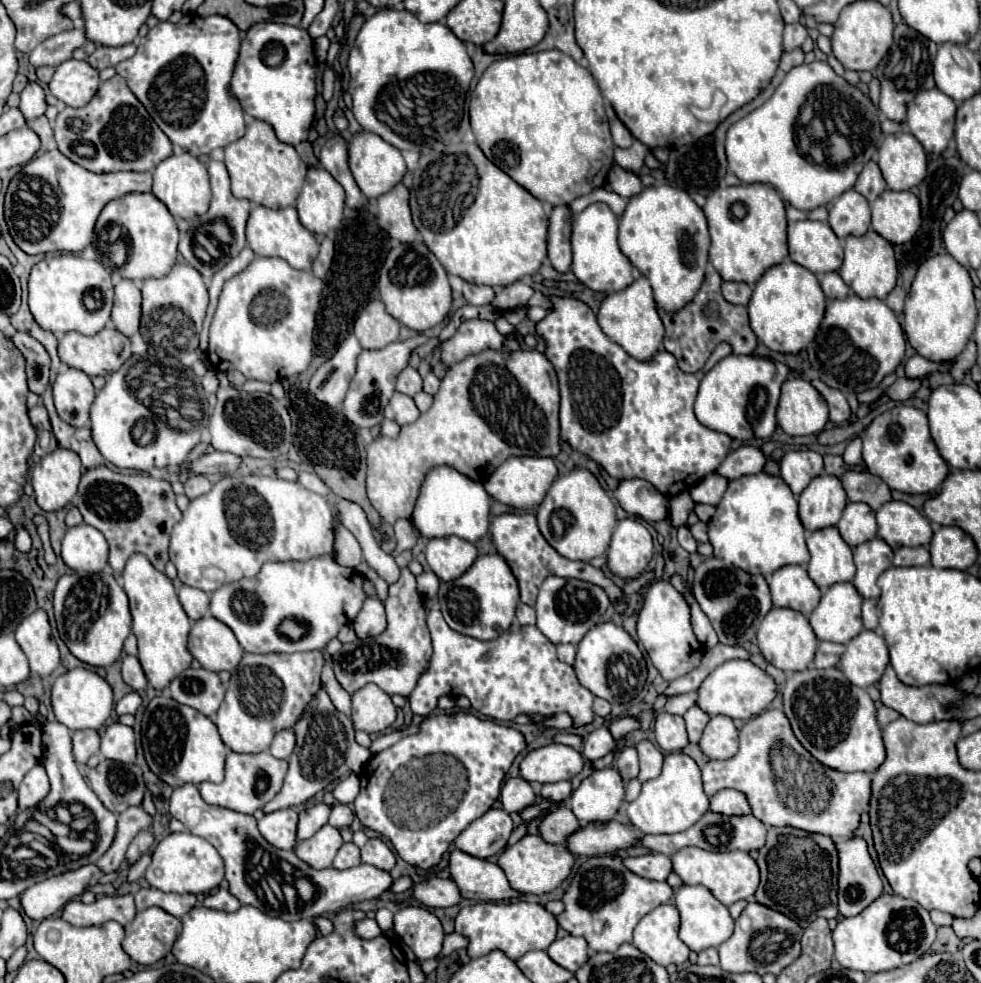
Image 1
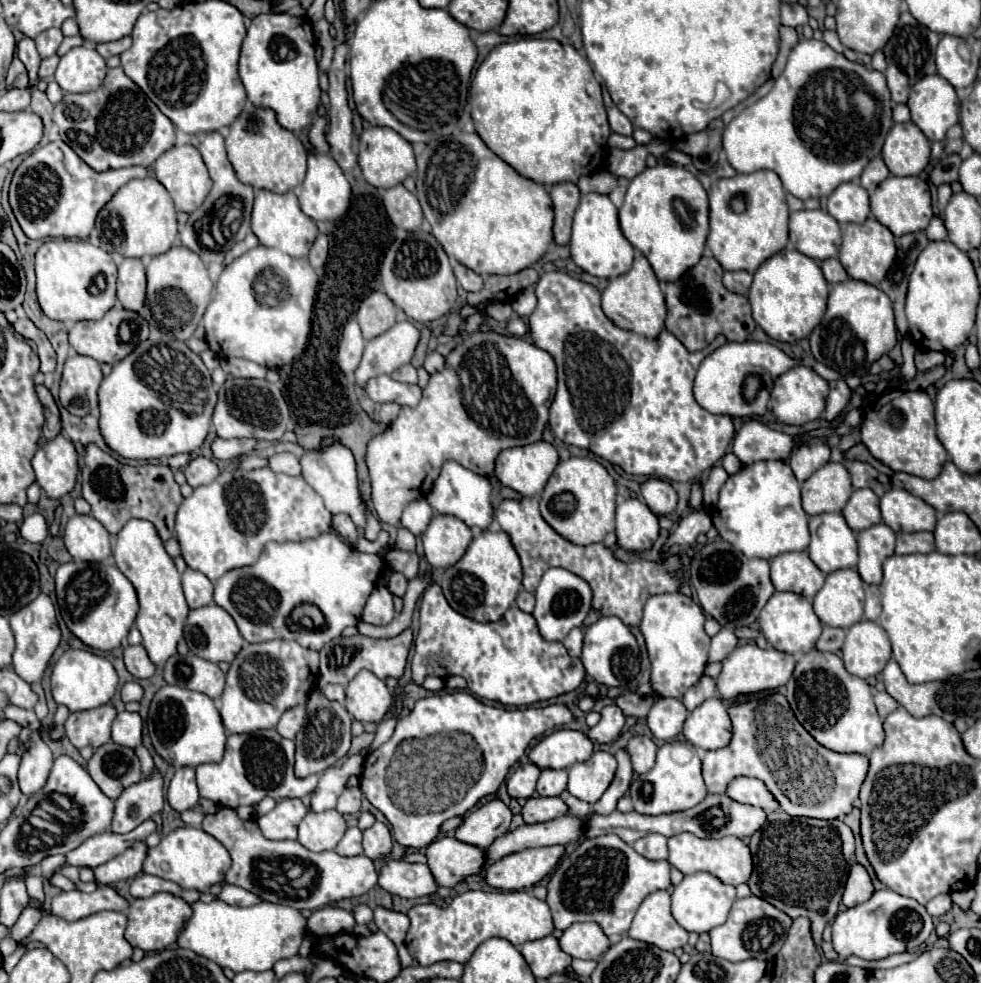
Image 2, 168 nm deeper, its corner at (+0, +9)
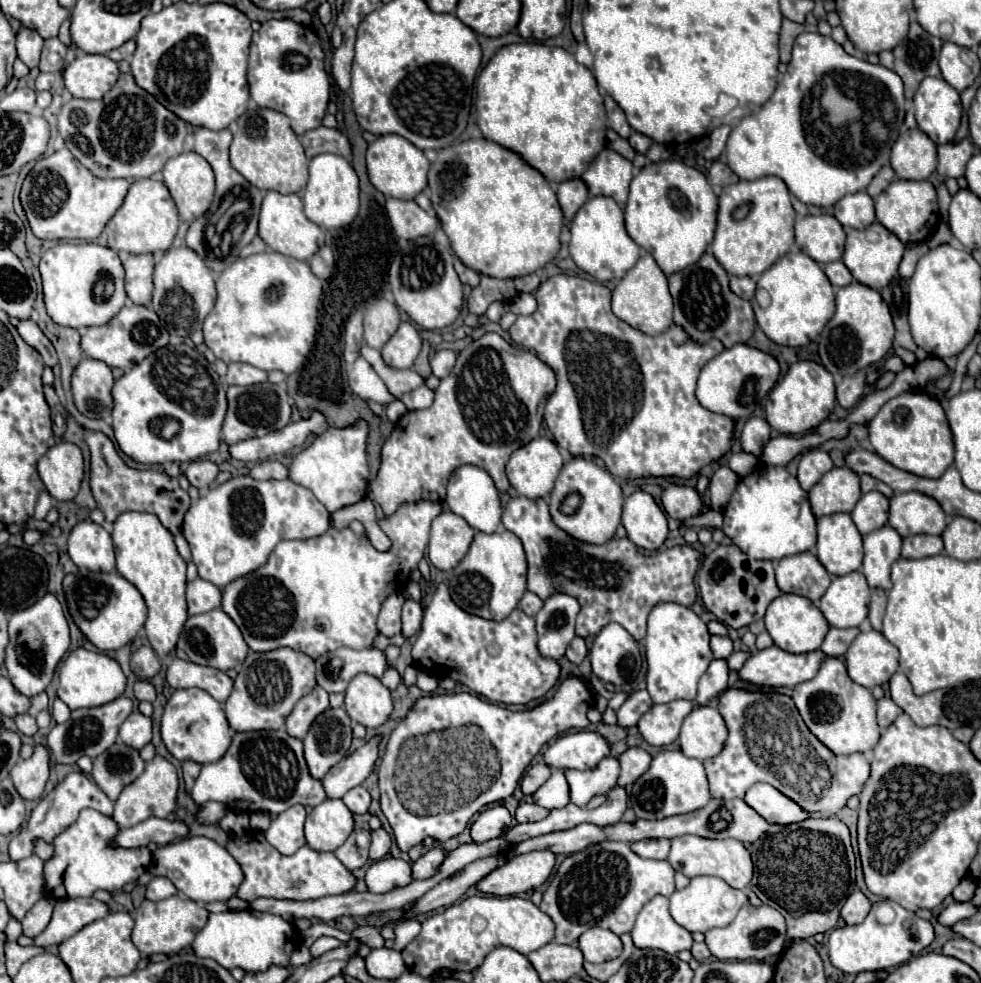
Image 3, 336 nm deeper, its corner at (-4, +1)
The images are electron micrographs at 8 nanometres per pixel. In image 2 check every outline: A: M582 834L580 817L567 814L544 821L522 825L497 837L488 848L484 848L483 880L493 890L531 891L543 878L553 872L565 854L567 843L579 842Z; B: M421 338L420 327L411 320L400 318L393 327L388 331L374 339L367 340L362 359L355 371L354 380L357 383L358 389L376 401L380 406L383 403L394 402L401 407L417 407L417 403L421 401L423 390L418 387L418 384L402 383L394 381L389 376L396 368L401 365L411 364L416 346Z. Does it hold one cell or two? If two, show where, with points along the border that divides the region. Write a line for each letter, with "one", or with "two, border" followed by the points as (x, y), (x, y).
A: two, border (563, 846), (561, 844), (550, 844), (524, 848), (517, 852), (506, 854), (485, 869)
B: two, border (388, 376), (386, 374), (372, 376), (362, 386), (361, 390)

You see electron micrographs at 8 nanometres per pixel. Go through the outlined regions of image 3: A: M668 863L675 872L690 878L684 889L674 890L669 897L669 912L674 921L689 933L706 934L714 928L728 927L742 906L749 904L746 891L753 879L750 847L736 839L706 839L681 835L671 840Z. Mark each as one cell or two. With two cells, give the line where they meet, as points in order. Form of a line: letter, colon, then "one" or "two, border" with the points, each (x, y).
A: two, border (690, 879), (699, 875), (719, 876), (731, 886), (745, 891)

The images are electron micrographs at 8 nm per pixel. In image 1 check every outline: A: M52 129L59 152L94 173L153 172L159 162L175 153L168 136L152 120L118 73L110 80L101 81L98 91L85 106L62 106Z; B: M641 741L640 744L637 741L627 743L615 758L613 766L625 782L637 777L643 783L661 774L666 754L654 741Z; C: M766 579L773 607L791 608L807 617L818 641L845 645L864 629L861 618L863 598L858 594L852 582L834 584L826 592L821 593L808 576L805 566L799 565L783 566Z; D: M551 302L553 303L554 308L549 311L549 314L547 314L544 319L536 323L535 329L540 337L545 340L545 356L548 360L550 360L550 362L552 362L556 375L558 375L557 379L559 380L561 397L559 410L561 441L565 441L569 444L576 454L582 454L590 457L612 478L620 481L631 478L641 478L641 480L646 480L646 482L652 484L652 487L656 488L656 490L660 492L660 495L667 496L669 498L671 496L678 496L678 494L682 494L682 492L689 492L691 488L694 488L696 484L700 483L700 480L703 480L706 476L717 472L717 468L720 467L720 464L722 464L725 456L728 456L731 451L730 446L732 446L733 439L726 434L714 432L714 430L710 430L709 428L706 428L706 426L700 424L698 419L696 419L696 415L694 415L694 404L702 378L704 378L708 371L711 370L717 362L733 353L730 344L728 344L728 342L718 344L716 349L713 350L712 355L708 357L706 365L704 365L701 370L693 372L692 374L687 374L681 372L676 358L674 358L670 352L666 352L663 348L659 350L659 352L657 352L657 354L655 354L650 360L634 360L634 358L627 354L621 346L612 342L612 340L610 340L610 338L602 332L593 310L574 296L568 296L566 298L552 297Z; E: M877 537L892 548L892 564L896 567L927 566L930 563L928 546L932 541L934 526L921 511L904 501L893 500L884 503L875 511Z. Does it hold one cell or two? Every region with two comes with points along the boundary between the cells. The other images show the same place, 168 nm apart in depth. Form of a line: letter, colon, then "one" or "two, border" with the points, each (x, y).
A: one
B: two, border (634, 743), (638, 756), (637, 777)
C: two, border (822, 593), (816, 605), (809, 617)
D: one
E: two, border (927, 547), (923, 545), (914, 547), (902, 546), (893, 551)

